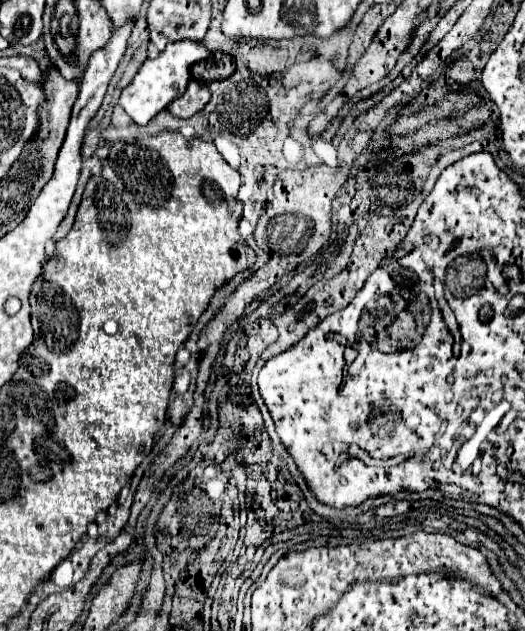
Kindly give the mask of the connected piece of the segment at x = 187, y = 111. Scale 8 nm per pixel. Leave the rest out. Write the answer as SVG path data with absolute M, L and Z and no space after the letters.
M192 78L192 82L188 82L188 90L176 98L176 102L168 104L168 110L178 116L178 118L190 118L196 112L200 112L210 100L210 90L206 86L206 82L198 82Z

